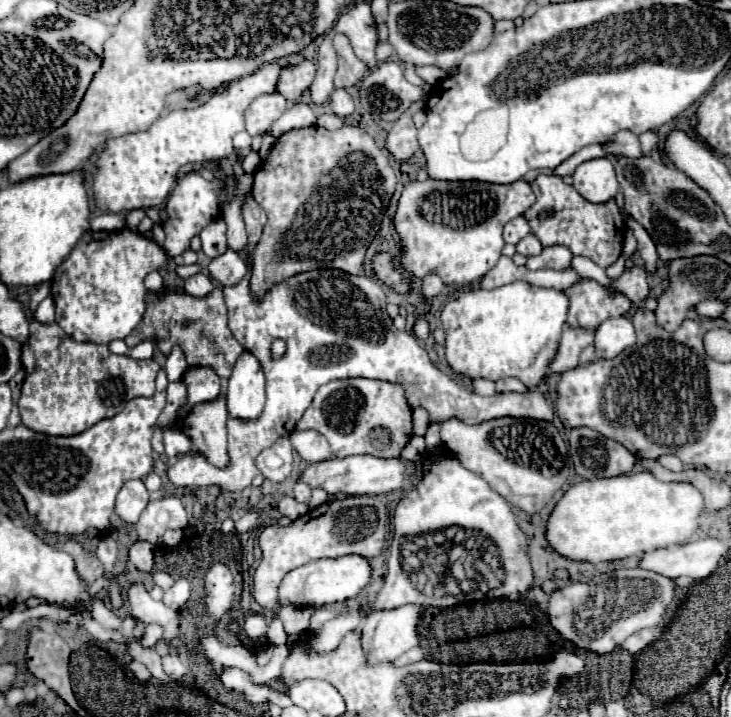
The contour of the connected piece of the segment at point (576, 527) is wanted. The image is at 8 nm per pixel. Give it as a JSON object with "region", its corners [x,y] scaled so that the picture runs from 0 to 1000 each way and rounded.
{"region":[[[888,657],[850,665],[800,668],[781,676],[759,704],[751,729],[751,760],[784,782],[841,782],[893,766],[940,757],[956,735],[964,696],[945,674],[907,674]]]}

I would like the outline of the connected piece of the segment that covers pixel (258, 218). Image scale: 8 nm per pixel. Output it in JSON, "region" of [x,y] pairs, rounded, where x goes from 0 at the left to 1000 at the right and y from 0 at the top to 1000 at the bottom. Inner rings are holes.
{"region":[[[341,272],[335,286],[332,286],[332,305],[338,314],[338,328],[341,328],[341,342],[346,344],[360,322],[360,314],[365,311],[365,300],[363,294],[349,283],[349,278]]]}

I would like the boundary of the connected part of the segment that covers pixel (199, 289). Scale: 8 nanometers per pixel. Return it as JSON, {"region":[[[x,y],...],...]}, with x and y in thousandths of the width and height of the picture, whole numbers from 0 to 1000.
{"region":[[[269,381],[259,389],[253,389],[253,409],[264,411],[264,414],[280,414],[289,406],[291,406],[291,392],[280,381]]]}

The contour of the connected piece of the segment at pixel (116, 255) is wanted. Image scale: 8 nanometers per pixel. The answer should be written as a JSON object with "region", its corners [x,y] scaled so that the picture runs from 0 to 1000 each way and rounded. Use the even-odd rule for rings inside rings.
{"region":[[[174,319],[166,325],[119,322],[73,384],[70,411],[78,425],[75,448],[103,476],[149,478],[155,473],[171,473],[193,450],[198,437],[198,384],[226,370],[226,350],[190,325]]]}

